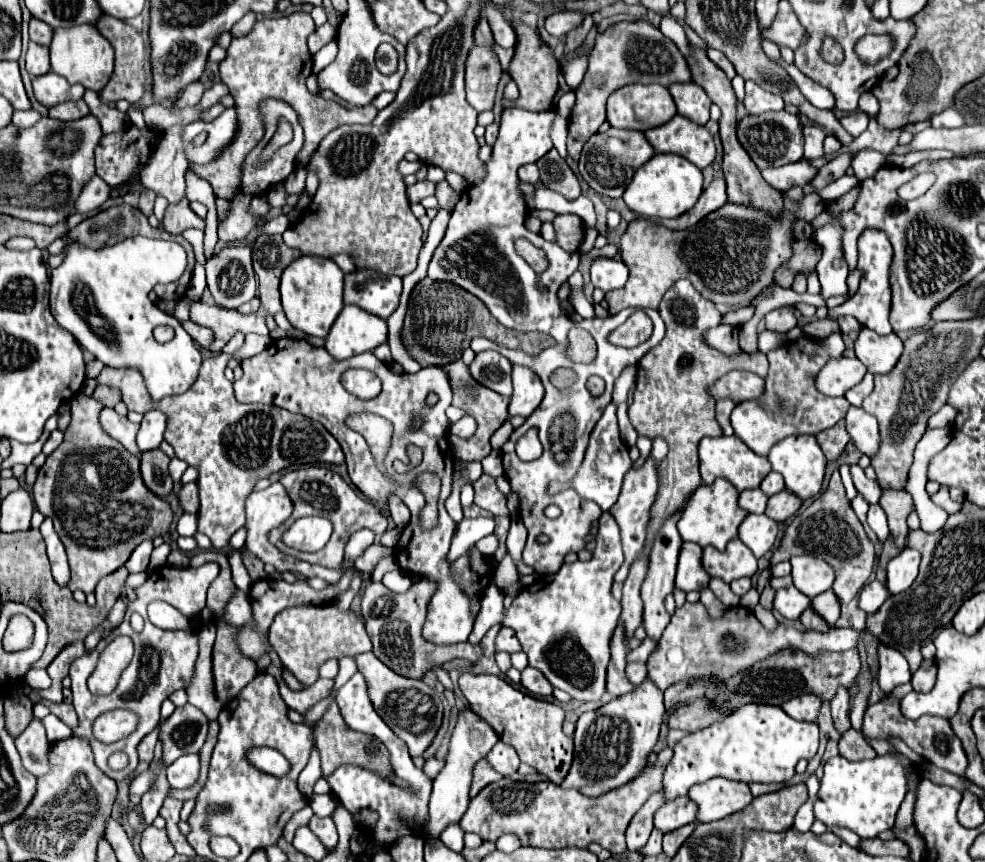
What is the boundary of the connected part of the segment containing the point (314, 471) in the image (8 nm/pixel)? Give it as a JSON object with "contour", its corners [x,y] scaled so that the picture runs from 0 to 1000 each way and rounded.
{"contour":[[[314,541],[314,543],[306,543],[306,545],[299,545],[299,548],[293,548],[285,555],[285,561],[289,564],[295,582],[297,582],[297,596],[287,606],[285,613],[277,613],[277,626],[283,626],[285,619],[289,617],[289,610],[293,613],[297,608],[297,603],[306,601],[306,599],[330,599],[338,606],[340,615],[338,615],[338,622],[334,626],[334,631],[324,638],[324,640],[318,640],[318,643],[310,643],[310,640],[304,640],[304,638],[297,638],[295,636],[295,645],[304,647],[304,650],[310,650],[310,652],[316,652],[316,654],[324,654],[324,657],[330,657],[330,659],[338,659],[338,661],[344,661],[346,654],[348,654],[348,643],[350,643],[350,631],[354,626],[354,622],[366,613],[379,613],[381,619],[389,619],[393,615],[393,601],[389,601],[387,596],[387,589],[369,580],[366,575],[362,575],[362,571],[338,545],[330,543],[330,541]]]}

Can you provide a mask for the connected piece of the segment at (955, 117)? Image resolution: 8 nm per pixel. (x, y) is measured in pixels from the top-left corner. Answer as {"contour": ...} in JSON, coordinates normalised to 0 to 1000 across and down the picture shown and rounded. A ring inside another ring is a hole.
{"contour":[[[961,125],[953,132],[947,132],[947,137],[943,139],[947,148],[972,148],[972,146],[978,146],[980,142],[976,139],[976,132],[970,130],[968,125]]]}

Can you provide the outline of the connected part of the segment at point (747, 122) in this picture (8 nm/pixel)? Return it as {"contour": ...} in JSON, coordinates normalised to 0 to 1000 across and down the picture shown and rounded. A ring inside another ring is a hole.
{"contour":[[[797,128],[752,137],[748,146],[748,160],[771,197],[783,193],[797,193],[801,188],[809,188],[815,183],[815,144],[811,135],[801,132]]]}

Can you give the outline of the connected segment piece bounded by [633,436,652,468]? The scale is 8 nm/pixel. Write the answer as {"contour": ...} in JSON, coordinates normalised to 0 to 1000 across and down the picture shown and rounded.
{"contour":[[[649,506],[646,513],[646,517],[648,519],[650,523],[650,530],[648,531],[646,536],[643,537],[644,543],[648,543],[651,539],[653,539],[653,537],[659,529],[661,520],[662,520],[662,510],[653,506]]]}

